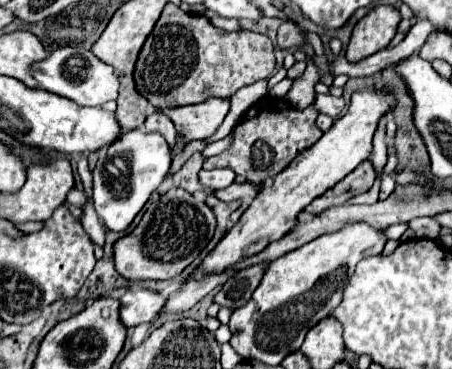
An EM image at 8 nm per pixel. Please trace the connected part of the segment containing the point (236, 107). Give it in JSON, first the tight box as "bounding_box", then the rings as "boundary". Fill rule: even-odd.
{"bounding_box":[205,80,267,144],"boundary":[[[257,80],[255,84],[249,84],[249,86],[239,88],[239,90],[231,96],[231,108],[229,108],[229,114],[225,116],[223,124],[217,128],[217,132],[215,132],[213,136],[205,138],[205,142],[211,144],[211,142],[217,142],[217,140],[221,140],[221,138],[225,138],[225,136],[231,132],[231,128],[235,126],[235,122],[239,122],[241,116],[243,116],[259,98],[263,98],[265,94],[267,94],[267,80]]]}

